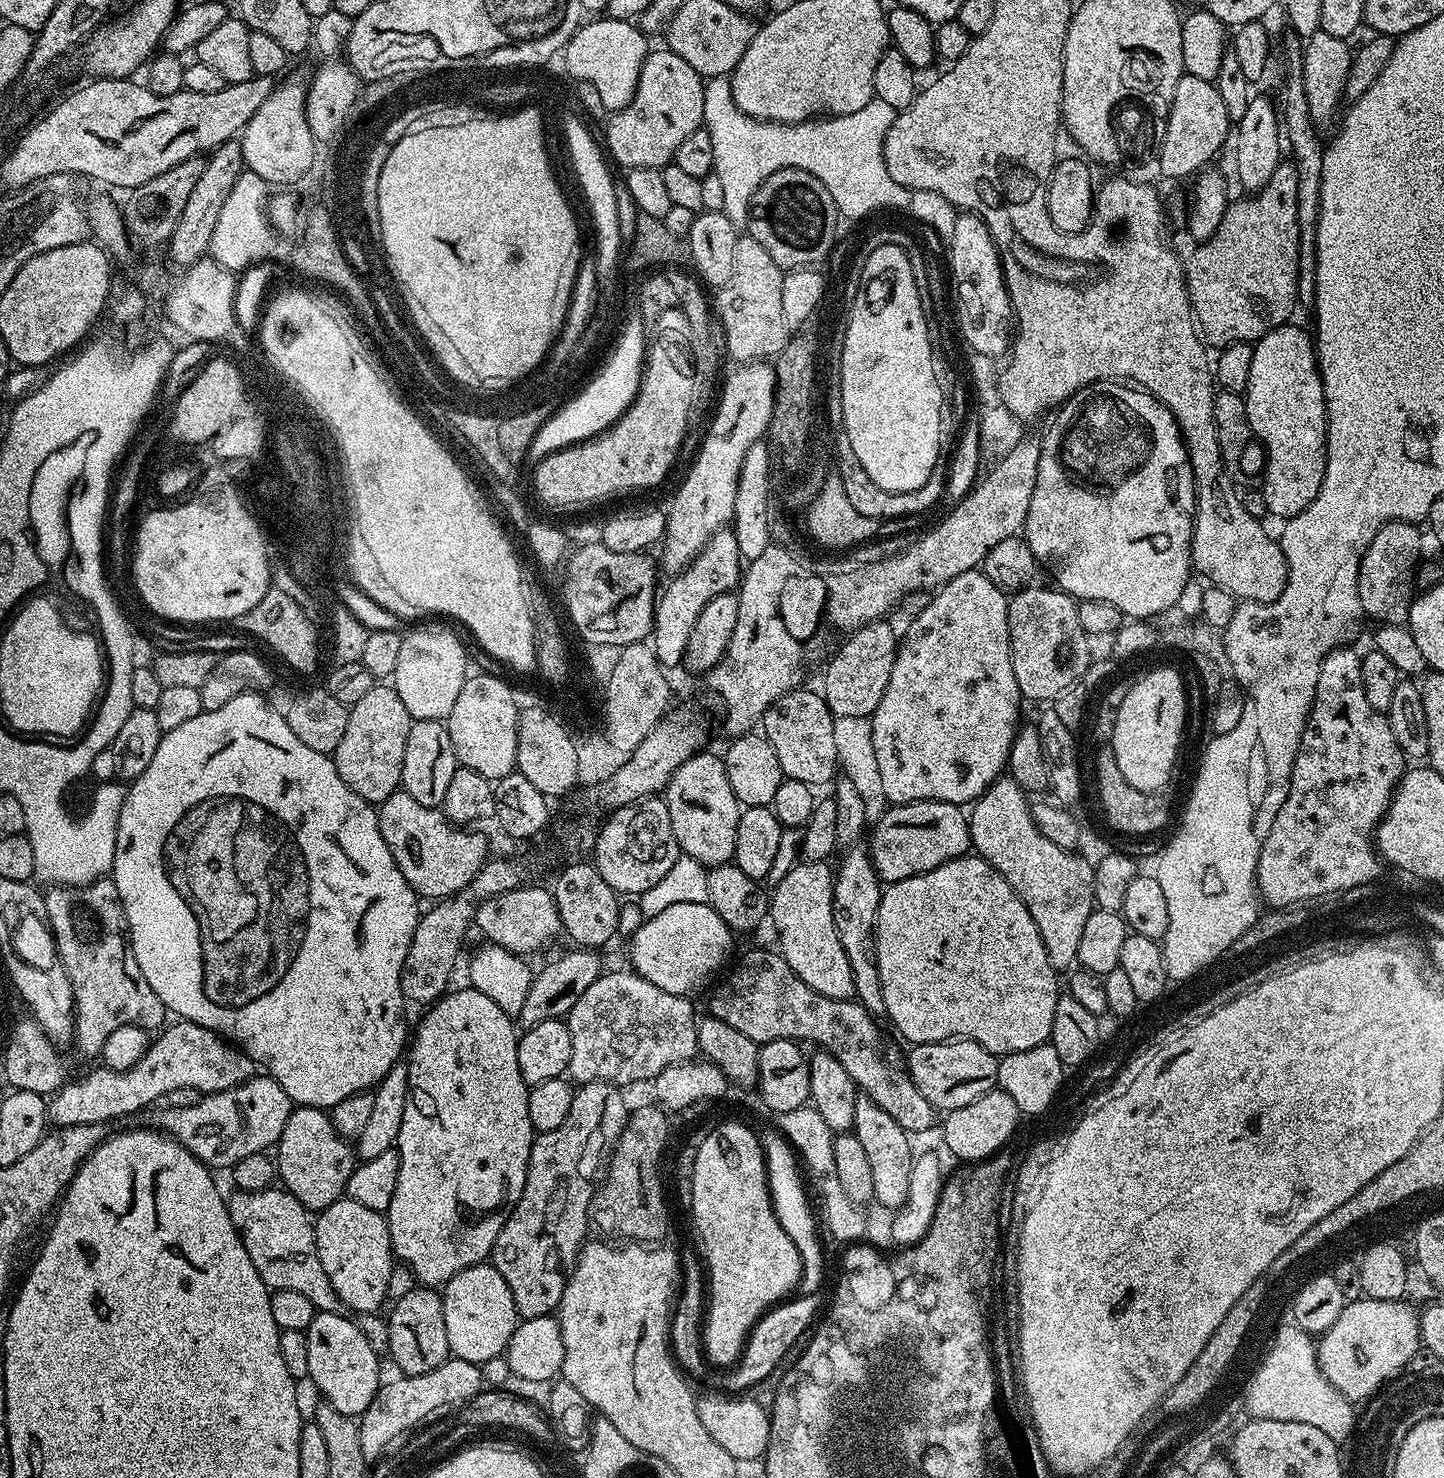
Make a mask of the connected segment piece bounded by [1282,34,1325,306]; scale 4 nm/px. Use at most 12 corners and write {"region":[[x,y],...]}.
{"region":[[1288,34],[1282,128],[1298,174],[1298,290],[1316,302],[1322,202],[1318,125],[1302,82],[1301,37]]}

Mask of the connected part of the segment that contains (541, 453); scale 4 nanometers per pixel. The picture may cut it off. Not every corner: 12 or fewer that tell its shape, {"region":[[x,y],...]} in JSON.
{"region":[[646,324],[628,328],[608,364],[528,451],[539,462],[599,436],[632,405],[646,360]]}

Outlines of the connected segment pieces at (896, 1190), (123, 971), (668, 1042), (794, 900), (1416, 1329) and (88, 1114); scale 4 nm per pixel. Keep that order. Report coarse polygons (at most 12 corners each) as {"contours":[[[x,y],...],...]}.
{"contours":[[[863,1094],[851,1131],[874,1178],[875,1203],[907,1201],[910,1134]],[[110,878],[43,893],[76,999],[74,1044],[165,1027]],[[605,971],[568,1011],[580,1084],[698,1056],[687,995]],[[795,864],[770,892],[780,955],[810,990],[851,1000],[834,868]],[[1404,1300],[1345,1303],[1319,1337],[1322,1374],[1364,1402],[1422,1347]],[[177,1019],[134,1066],[99,1066],[51,1097],[58,1128],[108,1124],[171,1092],[257,1075],[225,1037]]]}

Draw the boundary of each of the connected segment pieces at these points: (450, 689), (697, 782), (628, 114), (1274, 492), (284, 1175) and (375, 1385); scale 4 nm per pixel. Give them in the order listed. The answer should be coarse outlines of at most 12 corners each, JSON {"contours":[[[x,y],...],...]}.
{"contours":[[[452,632],[407,633],[390,678],[413,720],[447,721],[468,679]],[[701,750],[670,778],[681,853],[734,857],[742,805],[723,759]],[[649,51],[634,98],[611,113],[624,170],[675,161],[704,123],[705,77]],[[1311,331],[1252,344],[1242,393],[1268,451],[1262,491],[1297,516],[1328,461],[1328,411]],[[293,1107],[278,1180],[309,1213],[345,1195],[358,1157],[323,1108]],[[317,1312],[309,1381],[358,1418],[380,1389],[381,1357],[355,1319]]]}

